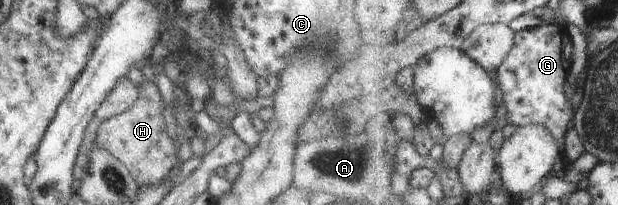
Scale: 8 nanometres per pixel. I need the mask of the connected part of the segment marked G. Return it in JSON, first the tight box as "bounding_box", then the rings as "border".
{"bounding_box":[497,21,576,142],"border":[[[553,21],[536,29],[519,31],[512,53],[497,70],[502,113],[516,127],[531,123],[546,126],[563,142],[576,115],[571,99],[565,94],[573,65],[573,38],[566,26]]]}

